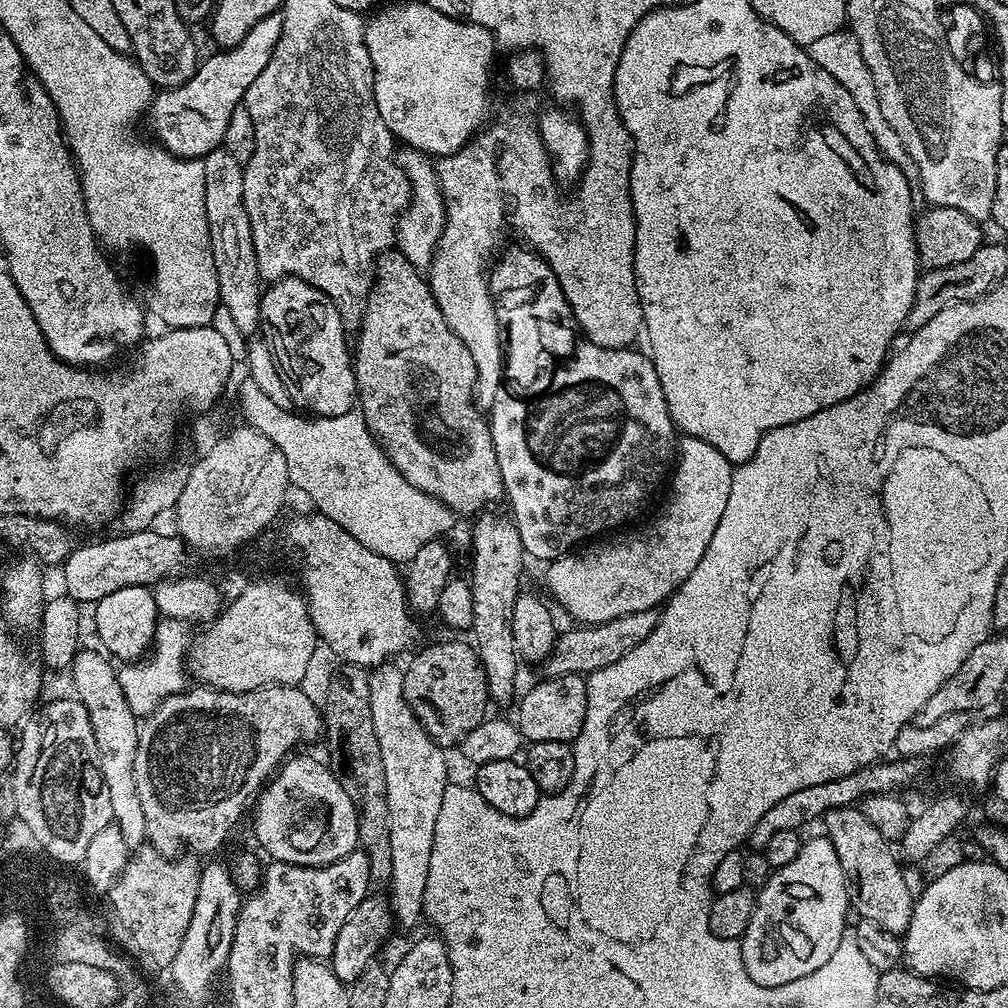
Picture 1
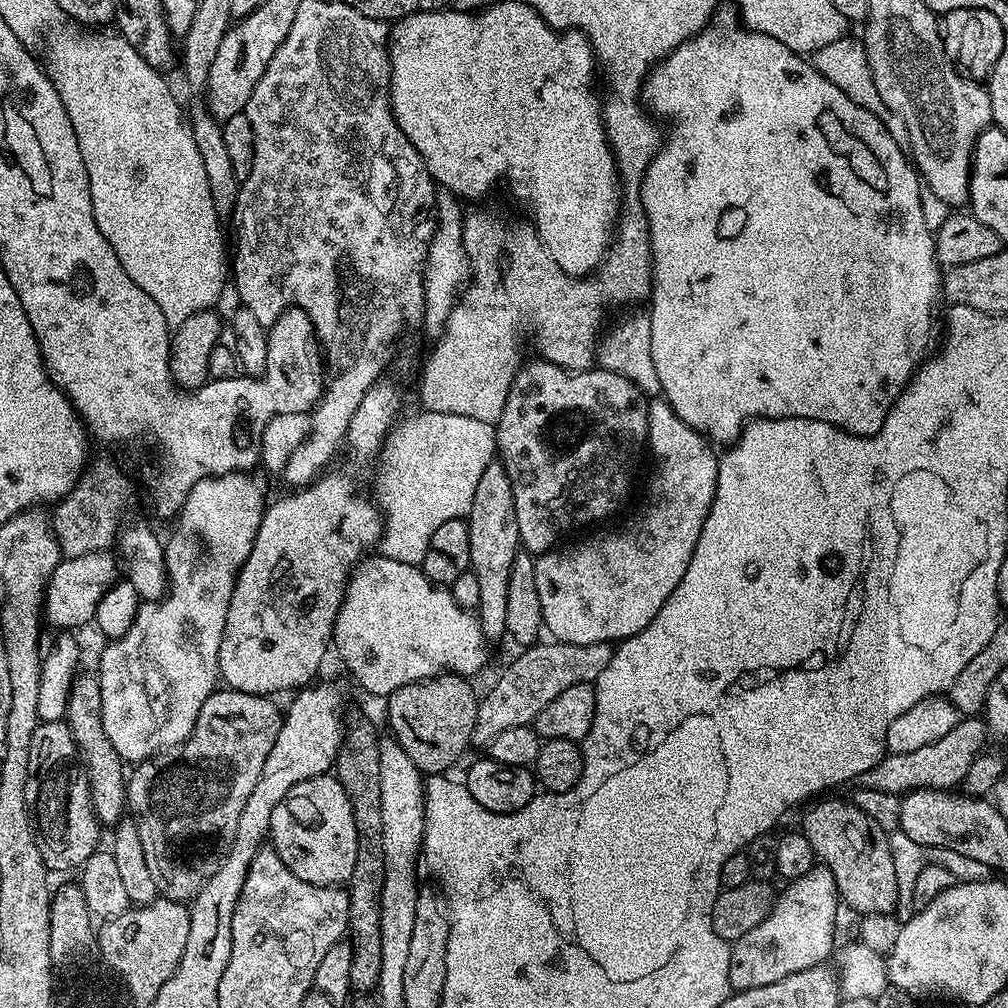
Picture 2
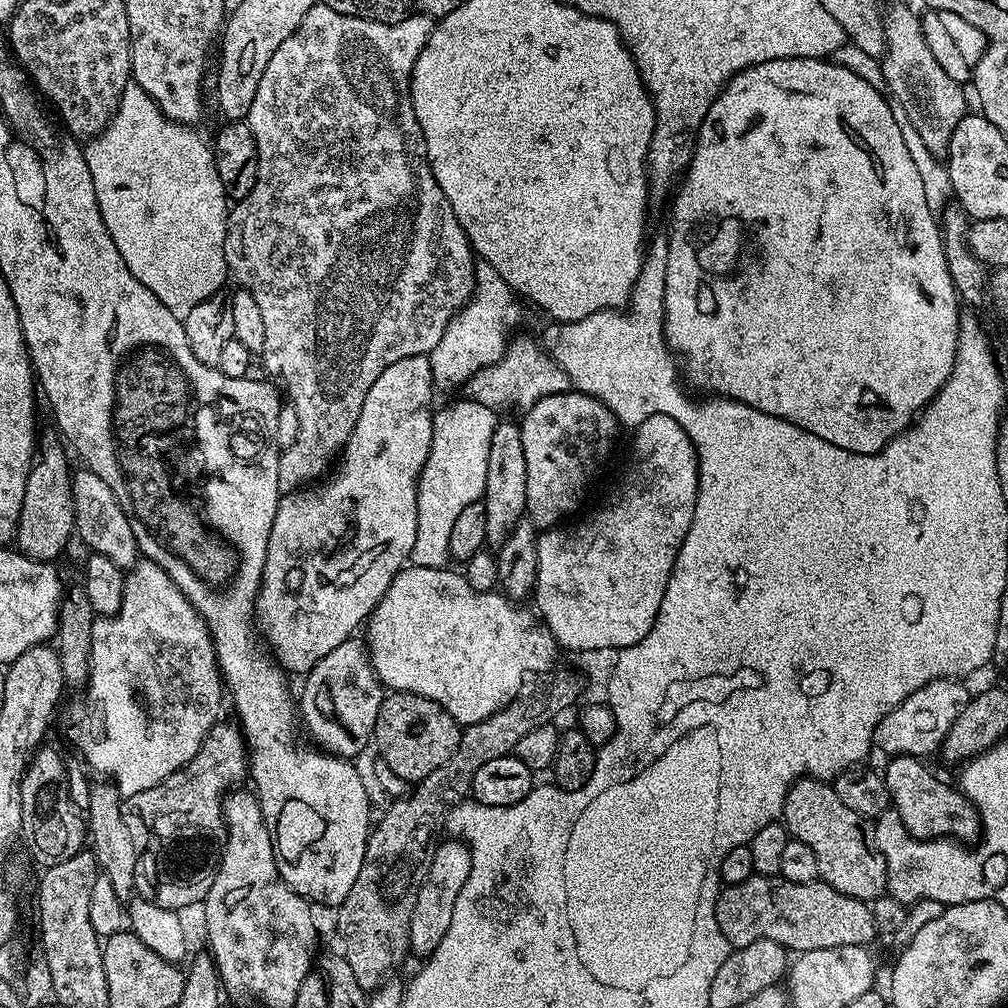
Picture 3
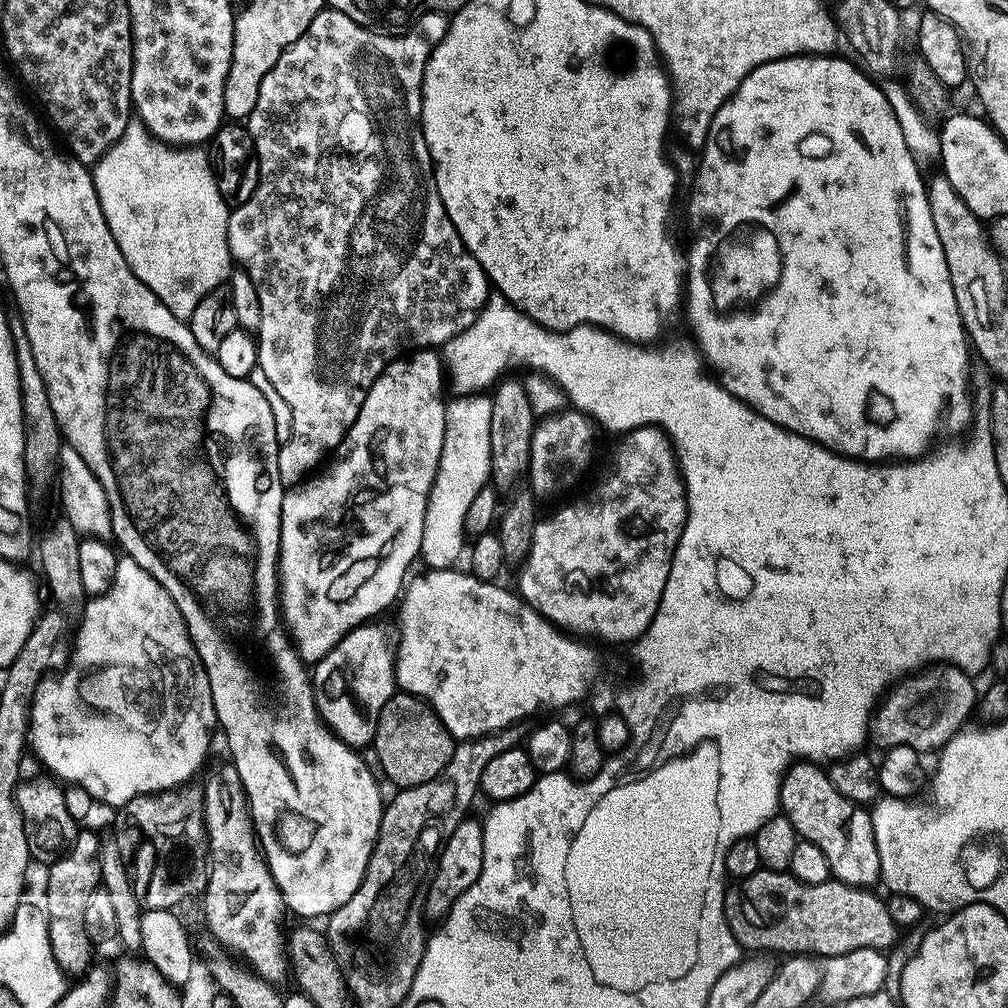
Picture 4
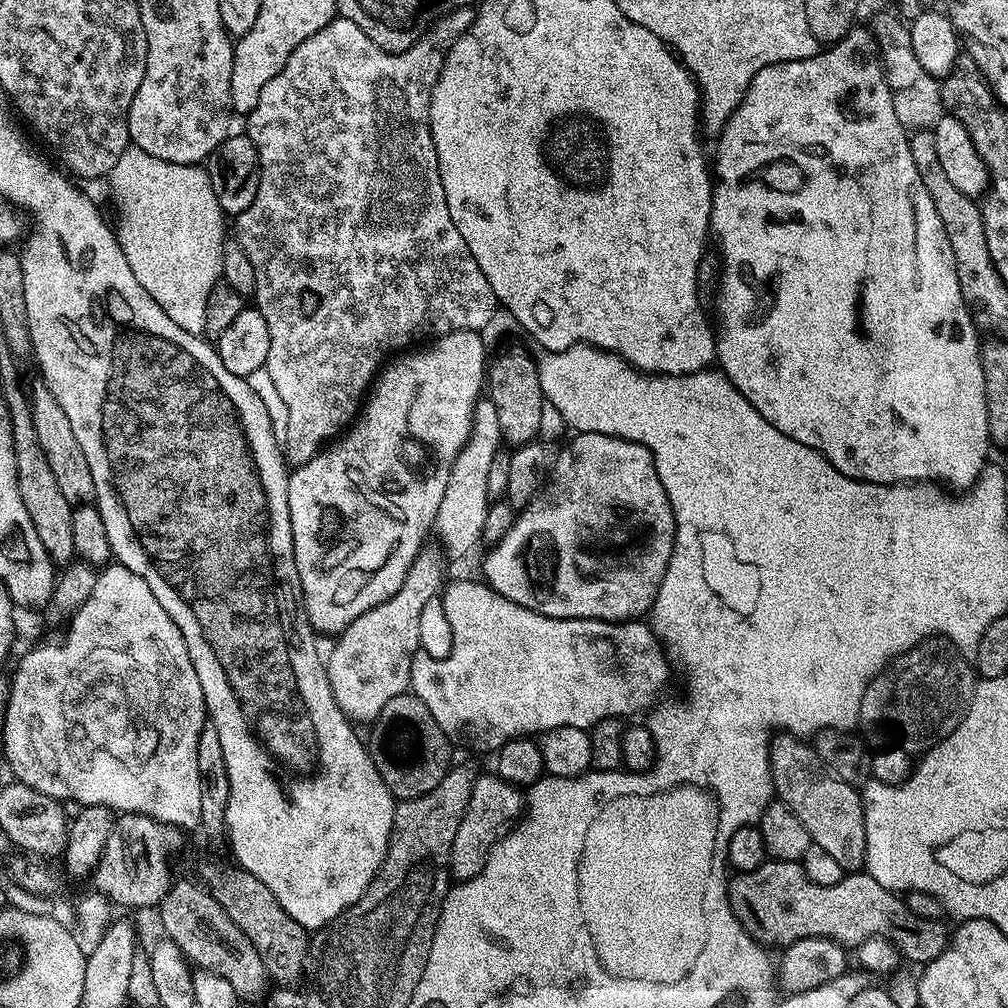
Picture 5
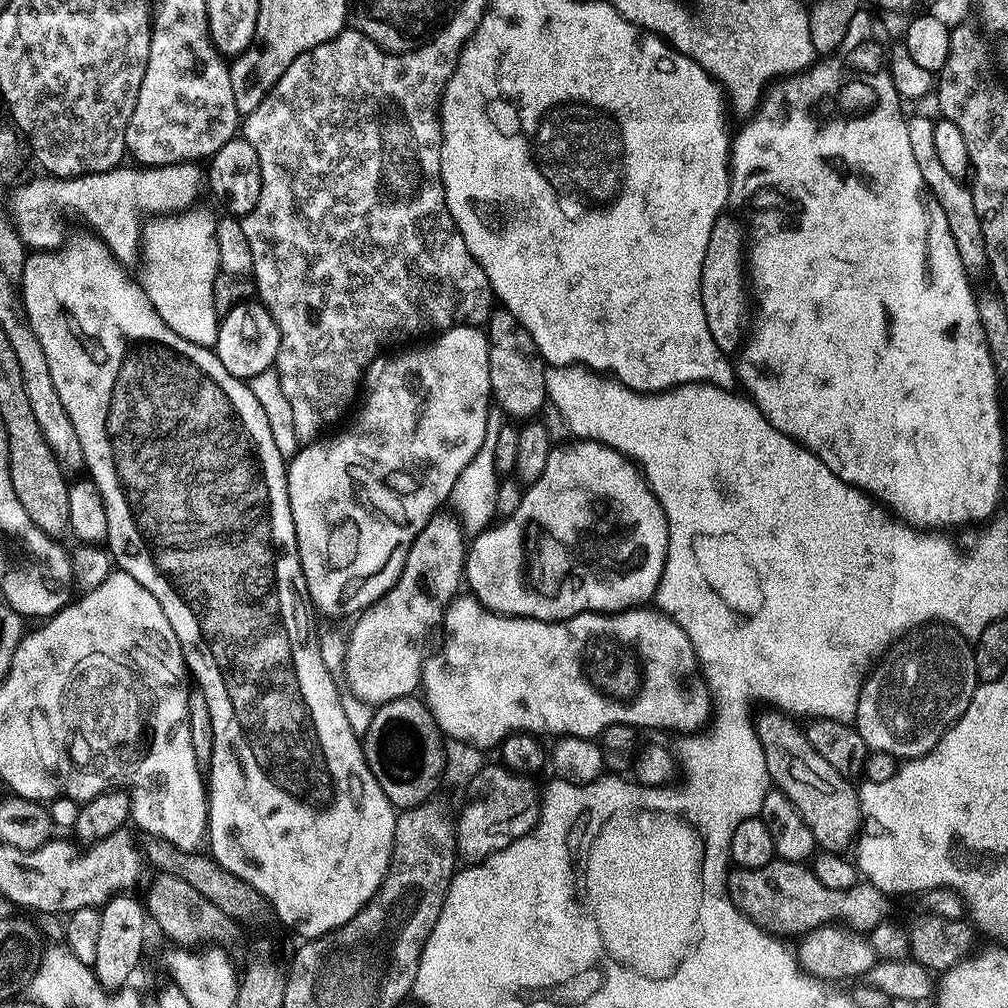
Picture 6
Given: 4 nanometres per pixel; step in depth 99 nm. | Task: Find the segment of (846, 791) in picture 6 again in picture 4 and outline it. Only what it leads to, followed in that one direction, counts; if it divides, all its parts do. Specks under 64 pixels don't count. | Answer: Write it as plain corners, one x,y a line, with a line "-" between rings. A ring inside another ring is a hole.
796,762
785,771
780,779
779,811
790,818
797,837
814,842
826,854
826,862
830,862
833,877
843,884
853,884
855,888
868,888
880,880
880,863
878,862
878,846
874,842
874,826
872,813
863,804
856,804
850,798
838,794
834,790
834,782
830,782
827,771
816,762

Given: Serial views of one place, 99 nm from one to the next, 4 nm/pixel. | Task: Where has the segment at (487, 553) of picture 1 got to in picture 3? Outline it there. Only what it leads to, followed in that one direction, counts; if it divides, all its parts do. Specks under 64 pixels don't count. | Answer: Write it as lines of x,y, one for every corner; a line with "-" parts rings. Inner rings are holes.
501,419
494,430
494,438
490,438
490,459
486,462
486,486
484,487
482,503
486,510
486,541
489,545
493,544
493,546
499,546
507,539
512,527
514,527
519,520
525,519
526,516
526,456
522,451
522,434
520,433
520,426
515,419
513,421

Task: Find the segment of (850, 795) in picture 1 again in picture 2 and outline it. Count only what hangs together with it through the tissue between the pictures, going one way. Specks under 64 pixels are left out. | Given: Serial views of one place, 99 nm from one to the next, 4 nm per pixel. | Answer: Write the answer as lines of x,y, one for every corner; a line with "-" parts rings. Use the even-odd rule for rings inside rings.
976,714
961,718
958,726
950,730
938,742
930,742
919,750
910,750
910,754
885,754
878,766
870,766
866,774
858,778
859,787
870,790
882,790
882,794
894,794
902,797
905,793
917,791
920,788
932,788
934,791
946,792
956,790
963,785
970,765
985,751
984,739
989,739
990,733
981,717

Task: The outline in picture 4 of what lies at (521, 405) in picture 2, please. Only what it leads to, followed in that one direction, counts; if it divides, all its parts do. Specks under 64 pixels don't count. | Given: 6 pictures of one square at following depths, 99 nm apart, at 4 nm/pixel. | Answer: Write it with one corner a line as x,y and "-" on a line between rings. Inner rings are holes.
565,410
555,416
544,418
537,423
530,446
530,462
526,478
532,482
531,491
537,497
552,496
568,488
588,468
592,460
593,421
582,412

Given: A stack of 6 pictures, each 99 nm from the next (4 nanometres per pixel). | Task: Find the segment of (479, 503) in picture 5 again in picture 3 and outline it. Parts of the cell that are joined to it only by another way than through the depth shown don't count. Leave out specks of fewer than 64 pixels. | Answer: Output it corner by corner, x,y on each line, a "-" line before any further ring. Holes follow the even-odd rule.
467,398
433,411
430,454
416,485
418,528
410,557
415,567
442,568
449,563
450,530
454,530
458,514
484,495
490,438
494,438
497,423
498,416
493,409

